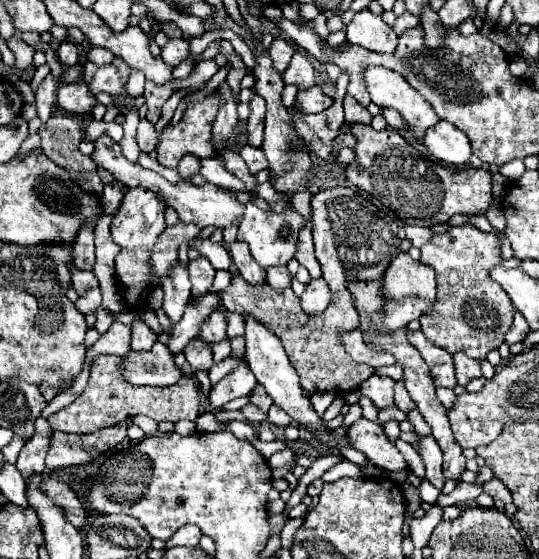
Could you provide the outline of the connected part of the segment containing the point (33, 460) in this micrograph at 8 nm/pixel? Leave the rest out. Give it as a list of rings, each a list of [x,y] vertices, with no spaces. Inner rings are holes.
[[[38,418],[36,420],[36,434],[30,442],[24,444],[24,448],[18,456],[18,462],[16,462],[16,468],[24,476],[26,482],[30,478],[34,478],[36,474],[44,472],[44,458],[46,458],[46,452],[48,452],[50,434],[52,434],[52,428],[50,428],[48,420]]]

